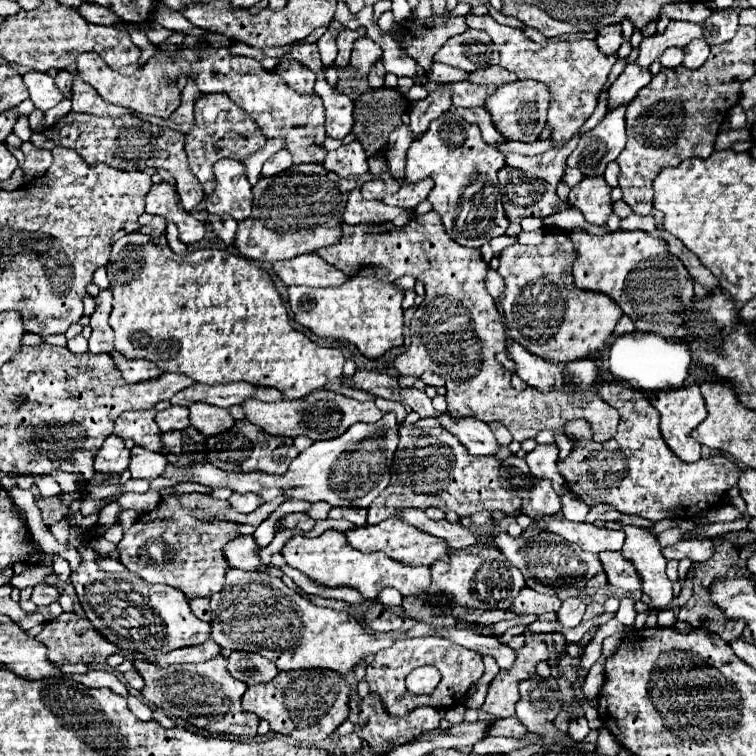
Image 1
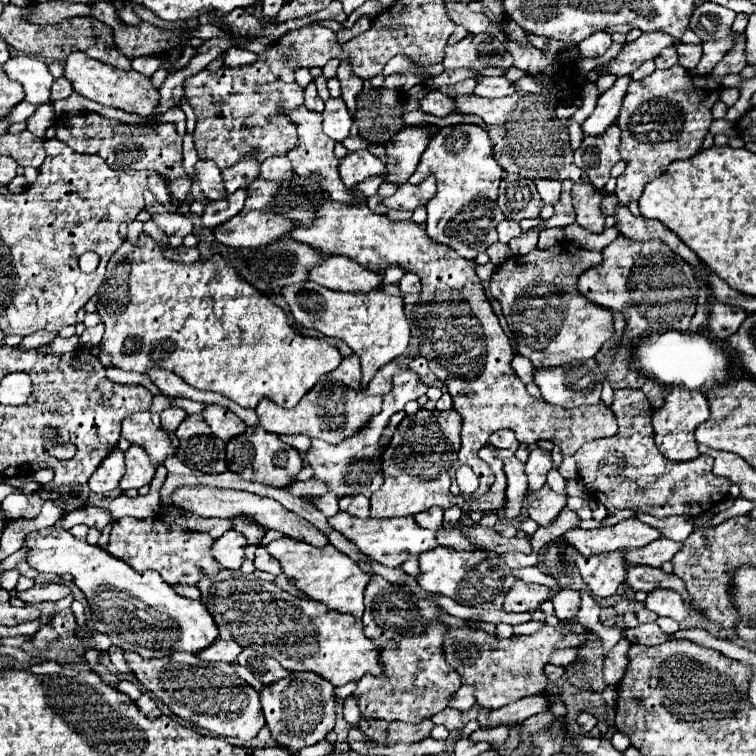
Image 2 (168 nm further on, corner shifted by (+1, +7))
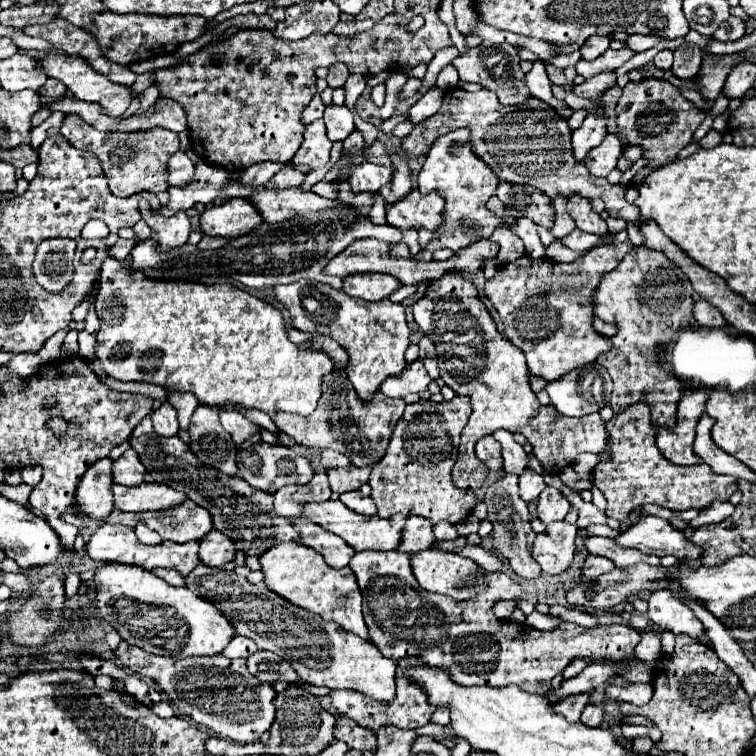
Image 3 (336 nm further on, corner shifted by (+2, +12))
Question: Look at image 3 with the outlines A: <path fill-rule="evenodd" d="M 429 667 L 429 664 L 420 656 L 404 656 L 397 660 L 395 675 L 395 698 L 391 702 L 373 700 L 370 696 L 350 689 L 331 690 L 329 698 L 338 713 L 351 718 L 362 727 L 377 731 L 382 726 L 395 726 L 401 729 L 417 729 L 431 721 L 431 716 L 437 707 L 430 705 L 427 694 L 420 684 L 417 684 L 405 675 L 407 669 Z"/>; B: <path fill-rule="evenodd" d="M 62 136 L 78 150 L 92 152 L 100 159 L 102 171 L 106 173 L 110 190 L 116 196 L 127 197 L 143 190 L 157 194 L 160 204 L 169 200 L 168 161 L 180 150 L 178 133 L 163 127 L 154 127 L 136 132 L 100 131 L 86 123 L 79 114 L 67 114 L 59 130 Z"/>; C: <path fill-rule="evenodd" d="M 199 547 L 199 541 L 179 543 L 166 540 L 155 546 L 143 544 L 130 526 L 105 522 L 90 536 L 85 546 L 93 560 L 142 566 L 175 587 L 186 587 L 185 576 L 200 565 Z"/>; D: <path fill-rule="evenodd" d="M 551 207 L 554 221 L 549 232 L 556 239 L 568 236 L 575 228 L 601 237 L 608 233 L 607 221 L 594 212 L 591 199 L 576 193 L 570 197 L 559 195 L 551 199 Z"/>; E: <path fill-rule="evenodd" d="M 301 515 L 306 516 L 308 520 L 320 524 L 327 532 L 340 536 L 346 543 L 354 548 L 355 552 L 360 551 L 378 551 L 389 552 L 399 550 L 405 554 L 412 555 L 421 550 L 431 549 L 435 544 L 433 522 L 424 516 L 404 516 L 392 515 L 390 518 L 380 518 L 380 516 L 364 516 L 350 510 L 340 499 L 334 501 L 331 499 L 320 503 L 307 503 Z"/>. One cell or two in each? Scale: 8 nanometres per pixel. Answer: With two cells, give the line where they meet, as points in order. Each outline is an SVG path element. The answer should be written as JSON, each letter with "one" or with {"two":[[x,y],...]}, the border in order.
{"A":"one","B":"one","C":{"two":[[151,571],[157,567],[168,567],[175,569],[184,577]]},"D":{"two":[[567,197],[566,211],[576,227]]},"E":{"two":[[408,517],[401,530],[399,549]]}}

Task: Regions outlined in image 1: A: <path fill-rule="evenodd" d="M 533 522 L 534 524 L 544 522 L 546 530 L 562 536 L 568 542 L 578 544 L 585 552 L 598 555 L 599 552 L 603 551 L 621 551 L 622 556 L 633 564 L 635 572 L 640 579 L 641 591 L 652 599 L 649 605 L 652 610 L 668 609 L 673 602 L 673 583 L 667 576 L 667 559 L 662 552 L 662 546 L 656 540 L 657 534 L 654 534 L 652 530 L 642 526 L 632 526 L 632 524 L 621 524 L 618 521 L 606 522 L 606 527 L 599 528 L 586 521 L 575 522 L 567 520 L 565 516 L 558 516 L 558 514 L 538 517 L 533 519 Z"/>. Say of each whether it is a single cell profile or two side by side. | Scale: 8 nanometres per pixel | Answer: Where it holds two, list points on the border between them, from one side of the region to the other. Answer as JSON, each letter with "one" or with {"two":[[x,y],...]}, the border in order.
{"A":{"two":[[606,527],[619,529],[624,534],[621,550]]}}

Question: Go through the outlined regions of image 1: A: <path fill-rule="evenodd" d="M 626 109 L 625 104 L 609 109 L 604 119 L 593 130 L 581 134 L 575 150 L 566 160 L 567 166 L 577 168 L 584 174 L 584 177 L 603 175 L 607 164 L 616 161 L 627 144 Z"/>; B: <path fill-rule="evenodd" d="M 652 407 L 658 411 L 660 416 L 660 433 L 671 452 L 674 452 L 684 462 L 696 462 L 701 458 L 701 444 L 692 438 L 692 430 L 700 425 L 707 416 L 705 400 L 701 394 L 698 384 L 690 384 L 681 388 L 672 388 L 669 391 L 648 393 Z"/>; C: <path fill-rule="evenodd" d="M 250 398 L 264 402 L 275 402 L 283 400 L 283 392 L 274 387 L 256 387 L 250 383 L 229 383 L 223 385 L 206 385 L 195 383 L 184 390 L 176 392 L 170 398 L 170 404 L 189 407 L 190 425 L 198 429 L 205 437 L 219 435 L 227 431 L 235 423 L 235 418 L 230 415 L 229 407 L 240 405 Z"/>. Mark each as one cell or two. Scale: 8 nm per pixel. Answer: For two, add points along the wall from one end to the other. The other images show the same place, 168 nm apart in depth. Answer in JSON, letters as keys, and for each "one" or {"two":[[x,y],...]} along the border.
{"A":"one","B":"one","C":{"two":[[188,406],[194,402],[207,402],[228,409]]}}

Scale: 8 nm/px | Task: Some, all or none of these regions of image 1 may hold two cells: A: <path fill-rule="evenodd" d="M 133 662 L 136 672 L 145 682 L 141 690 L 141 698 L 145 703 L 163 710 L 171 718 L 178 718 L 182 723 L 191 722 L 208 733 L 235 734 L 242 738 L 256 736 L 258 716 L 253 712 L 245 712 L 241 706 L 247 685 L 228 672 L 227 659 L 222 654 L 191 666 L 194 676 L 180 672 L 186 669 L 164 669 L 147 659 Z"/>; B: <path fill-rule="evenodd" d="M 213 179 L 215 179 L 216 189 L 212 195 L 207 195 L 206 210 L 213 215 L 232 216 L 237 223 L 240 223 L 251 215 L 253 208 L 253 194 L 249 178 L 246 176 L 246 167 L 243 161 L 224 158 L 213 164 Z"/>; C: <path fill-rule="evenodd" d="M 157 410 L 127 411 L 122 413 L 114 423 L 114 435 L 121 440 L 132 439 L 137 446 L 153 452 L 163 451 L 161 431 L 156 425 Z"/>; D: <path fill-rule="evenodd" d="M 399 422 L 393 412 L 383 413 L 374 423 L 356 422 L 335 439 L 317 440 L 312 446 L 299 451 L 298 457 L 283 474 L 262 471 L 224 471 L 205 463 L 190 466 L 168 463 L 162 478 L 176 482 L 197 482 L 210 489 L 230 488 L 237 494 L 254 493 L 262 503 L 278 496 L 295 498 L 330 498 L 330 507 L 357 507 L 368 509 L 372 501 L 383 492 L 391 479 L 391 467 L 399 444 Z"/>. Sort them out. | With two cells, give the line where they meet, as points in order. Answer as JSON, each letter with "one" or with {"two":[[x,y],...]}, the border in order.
{"A":"one","B":"one","C":"one","D":"one"}

